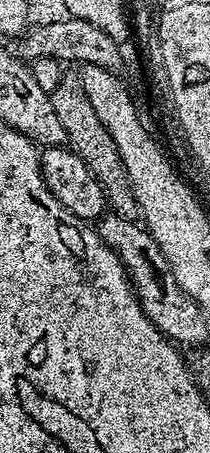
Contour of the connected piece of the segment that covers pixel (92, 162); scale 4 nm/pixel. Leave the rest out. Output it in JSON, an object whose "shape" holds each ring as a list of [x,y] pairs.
{"shape":[[[62,72],[59,87],[55,87],[55,91],[49,94],[49,98],[55,107],[55,115],[59,115],[59,123],[63,123],[68,148],[77,153],[79,159],[83,159],[83,163],[87,163],[91,175],[95,175],[95,179],[99,179],[105,192],[108,208],[119,214],[120,217],[136,218],[139,213],[137,200],[131,191],[129,180],[125,177],[123,159],[119,155],[111,135],[107,135],[103,123],[99,123],[99,117],[95,115],[95,107],[91,107],[91,99],[87,99],[82,74],[80,72]]]}

